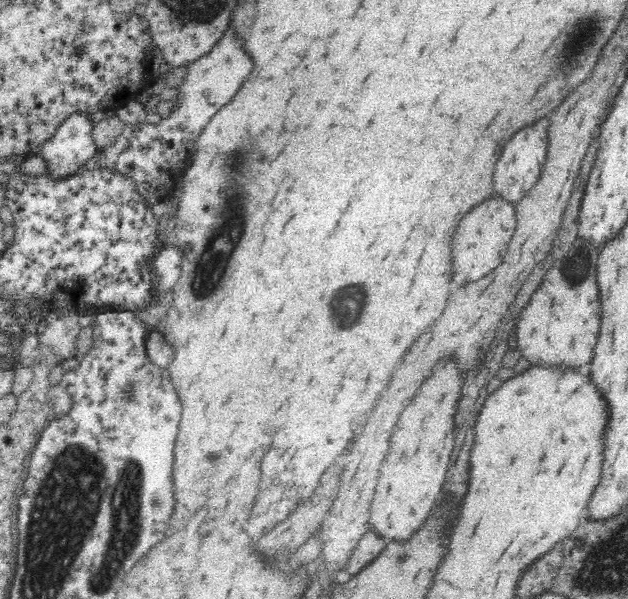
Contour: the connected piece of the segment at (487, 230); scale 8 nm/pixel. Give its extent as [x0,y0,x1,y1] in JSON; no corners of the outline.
[451,198,516,288]

